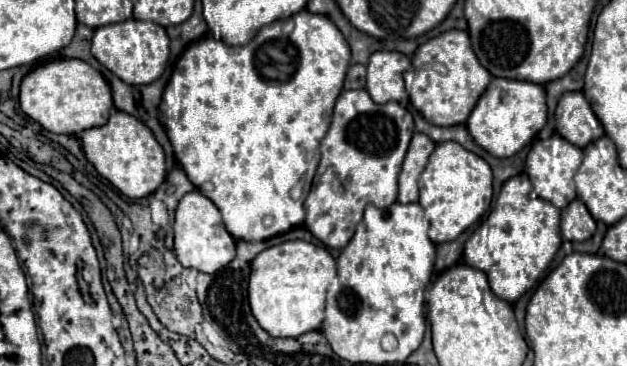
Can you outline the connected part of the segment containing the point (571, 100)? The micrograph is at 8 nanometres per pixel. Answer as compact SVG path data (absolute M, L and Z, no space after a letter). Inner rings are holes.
M581 91L563 93L555 109L557 133L577 147L585 147L605 131Z

